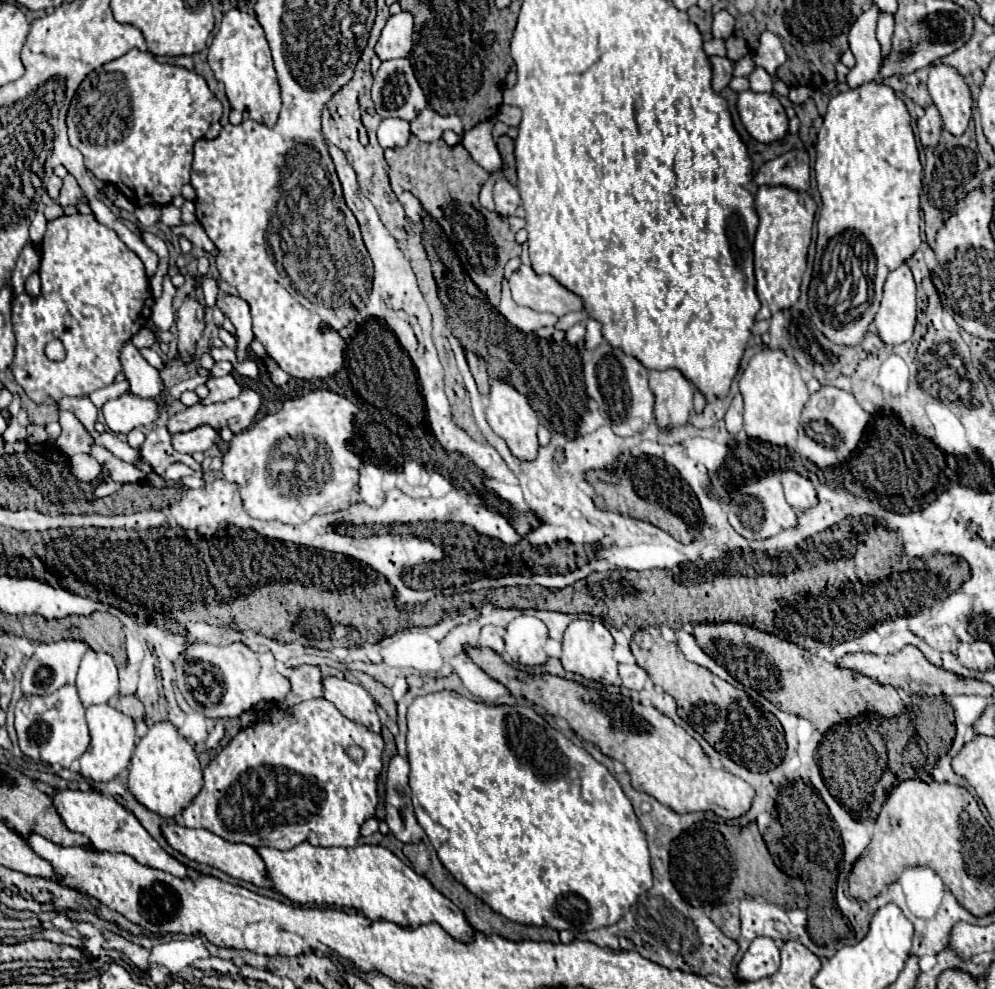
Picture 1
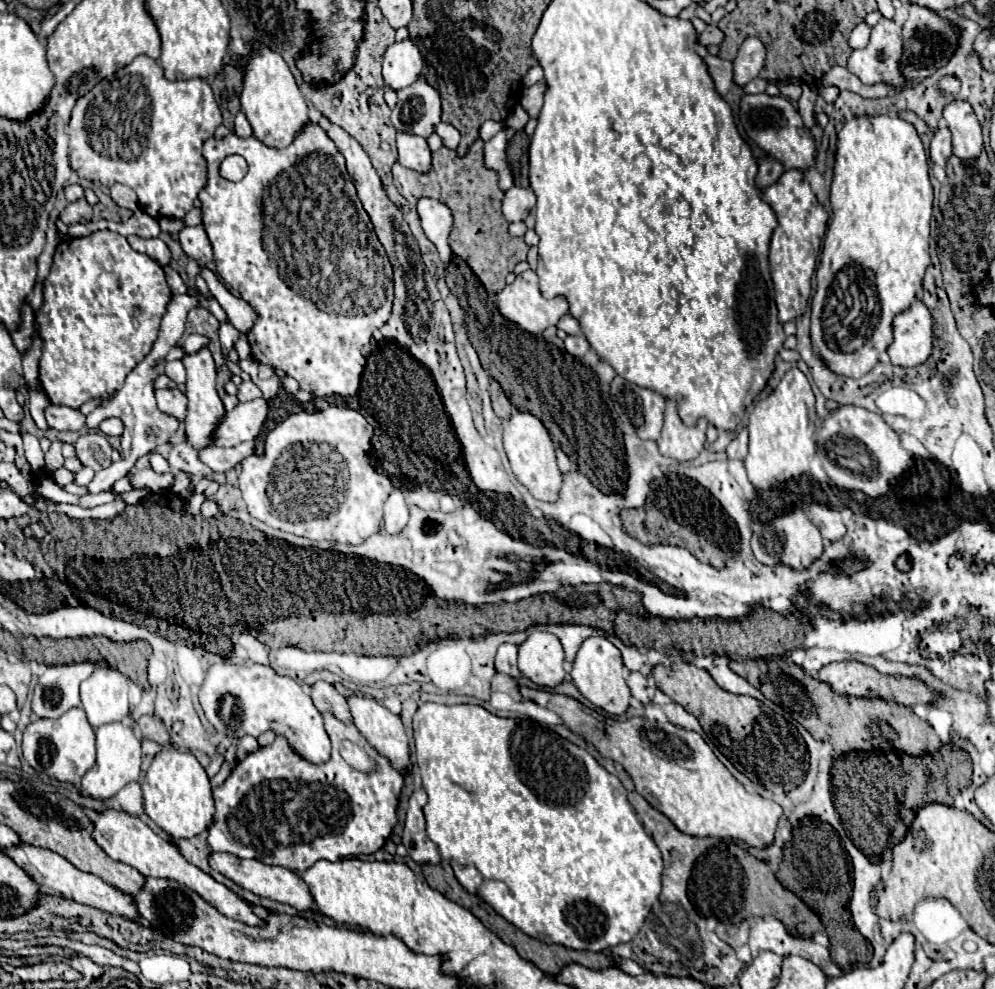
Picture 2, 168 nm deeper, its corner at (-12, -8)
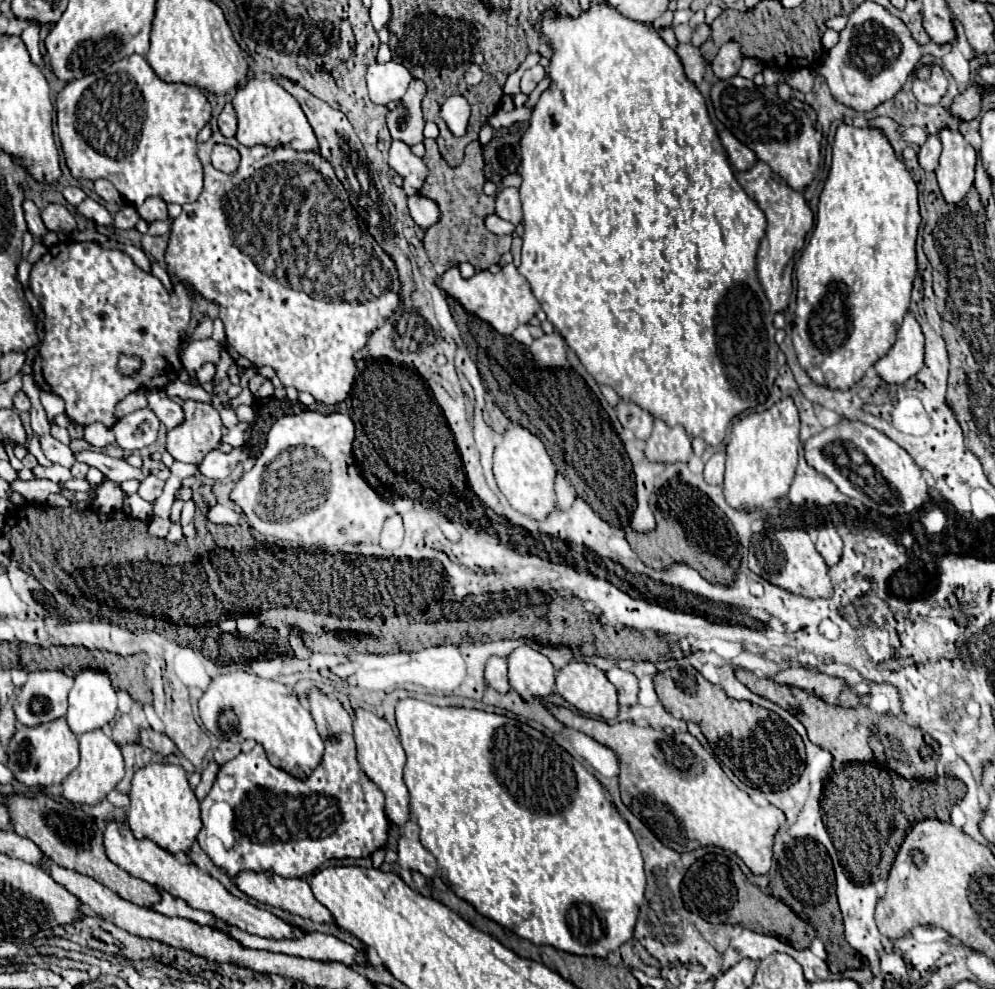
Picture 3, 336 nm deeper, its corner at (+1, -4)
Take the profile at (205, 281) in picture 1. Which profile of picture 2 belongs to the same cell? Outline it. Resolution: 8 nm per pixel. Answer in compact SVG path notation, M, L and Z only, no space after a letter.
M222 323L220 327L220 343L222 343L222 357L228 359L228 351L236 345L236 341L240 339L240 331L234 329L230 323Z

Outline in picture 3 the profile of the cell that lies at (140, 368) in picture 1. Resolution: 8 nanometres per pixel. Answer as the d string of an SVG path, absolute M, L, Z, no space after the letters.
M147 389L145 391L149 409L159 417L159 421L171 429L177 427L183 421L183 409L179 403L175 403L173 399L167 397L165 389Z

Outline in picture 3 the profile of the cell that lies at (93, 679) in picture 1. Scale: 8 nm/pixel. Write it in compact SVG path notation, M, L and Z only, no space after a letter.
M83 669L79 675L75 675L75 685L69 693L69 711L67 711L67 723L75 735L83 735L97 727L105 727L109 721L113 721L115 711L117 711L117 693L105 671Z

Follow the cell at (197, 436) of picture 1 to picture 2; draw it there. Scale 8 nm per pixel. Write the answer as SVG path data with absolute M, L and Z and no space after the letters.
M240 443L238 447L230 447L230 449L210 445L202 449L198 455L200 455L200 461L206 463L212 471L226 473L226 471L232 471L236 465L240 465L252 453L254 453L254 443Z

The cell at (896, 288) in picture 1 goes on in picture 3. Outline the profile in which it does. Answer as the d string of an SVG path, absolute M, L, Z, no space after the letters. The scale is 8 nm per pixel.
M909 311L897 331L893 347L875 363L875 371L887 383L905 383L923 367L923 333Z

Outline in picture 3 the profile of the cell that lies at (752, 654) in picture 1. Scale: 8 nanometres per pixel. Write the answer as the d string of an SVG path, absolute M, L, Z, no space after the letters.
M735 669L735 677L747 685L753 693L777 703L791 715L795 715L807 729L809 741L827 749L833 756L833 768L841 769L849 761L875 761L883 767L889 767L897 771L903 777L915 777L915 779L935 779L937 777L937 765L935 765L935 741L931 735L923 733L919 727L911 727L899 717L891 713L875 713L865 705L859 705L855 709L829 705L817 695L803 691L799 687L791 685L779 685L773 679L761 679L755 673L747 669Z

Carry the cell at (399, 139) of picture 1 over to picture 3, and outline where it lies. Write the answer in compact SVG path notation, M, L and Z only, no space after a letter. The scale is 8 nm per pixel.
M393 141L389 149L389 165L403 177L403 191L407 195L419 193L425 177L427 177L427 167L421 157L411 153L411 147L403 141Z

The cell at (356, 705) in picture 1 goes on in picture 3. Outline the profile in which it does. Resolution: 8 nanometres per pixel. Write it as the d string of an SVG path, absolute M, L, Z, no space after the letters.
M361 707L355 709L353 735L355 735L355 743L357 743L357 759L363 767L363 771L385 793L385 815L395 825L403 825L407 821L407 815L409 815L409 791L407 791L407 785L403 781L405 751L401 747L401 741L397 739L391 725L383 717L379 717L367 709L361 709Z

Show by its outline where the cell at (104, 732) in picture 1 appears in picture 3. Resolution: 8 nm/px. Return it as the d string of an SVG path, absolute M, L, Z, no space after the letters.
M93 729L89 733L79 735L79 749L81 749L81 763L63 781L63 797L71 803L95 805L101 799L105 799L105 795L111 789L115 789L115 785L123 779L125 775L123 753L121 747L113 741L113 737L103 729Z

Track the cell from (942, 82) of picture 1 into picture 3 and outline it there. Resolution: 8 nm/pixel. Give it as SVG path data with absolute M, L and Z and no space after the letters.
M939 129L943 153L937 167L937 181L947 203L957 203L973 185L977 151L959 131Z

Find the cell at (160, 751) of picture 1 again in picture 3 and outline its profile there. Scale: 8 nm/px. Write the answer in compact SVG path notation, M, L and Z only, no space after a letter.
M153 761L141 767L131 781L131 805L127 809L127 823L135 837L151 839L169 853L187 853L203 827L199 817L199 801L187 783L187 773L181 765Z

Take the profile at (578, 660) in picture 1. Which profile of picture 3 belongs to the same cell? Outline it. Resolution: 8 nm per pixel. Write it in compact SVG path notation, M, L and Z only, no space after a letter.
M567 663L557 673L555 691L585 715L605 721L617 717L617 689L593 663Z

